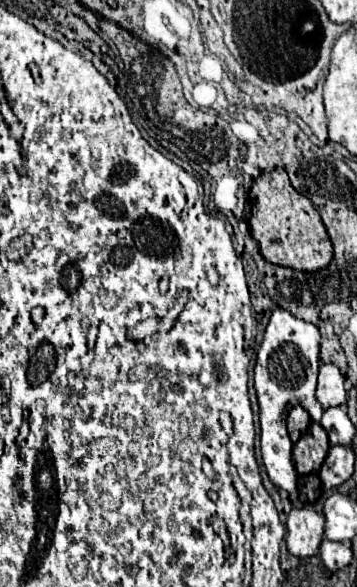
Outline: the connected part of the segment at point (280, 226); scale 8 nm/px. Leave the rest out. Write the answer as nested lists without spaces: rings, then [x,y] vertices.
[[[282,166],[260,174],[250,188],[250,196],[254,198],[254,214],[248,218],[250,232],[260,246],[260,254],[268,262],[304,272],[316,272],[330,264],[332,244],[322,226],[320,214],[306,196],[292,188]]]

